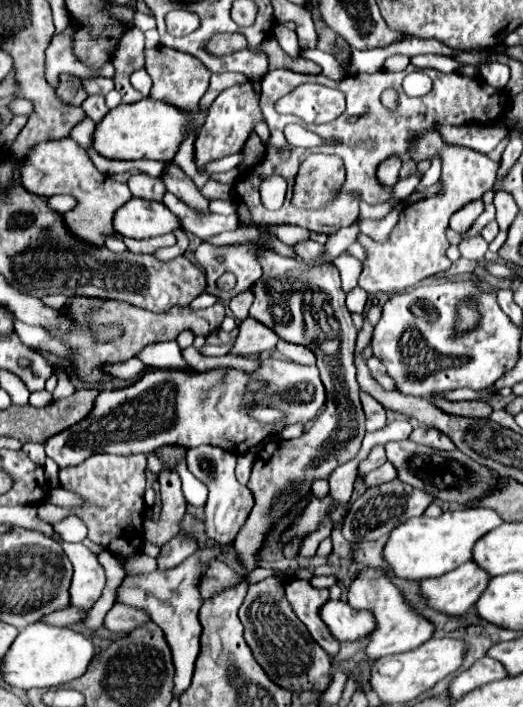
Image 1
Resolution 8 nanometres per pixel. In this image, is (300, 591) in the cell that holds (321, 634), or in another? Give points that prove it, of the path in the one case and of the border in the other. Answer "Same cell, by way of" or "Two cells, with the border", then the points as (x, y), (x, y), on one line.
Same cell, by way of (316, 622), (314, 601)

